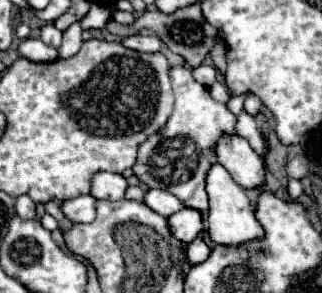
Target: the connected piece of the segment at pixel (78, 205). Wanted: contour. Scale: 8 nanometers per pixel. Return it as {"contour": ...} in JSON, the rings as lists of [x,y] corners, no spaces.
{"contour":[[[80,195],[74,199],[66,199],[62,203],[62,211],[70,221],[92,223],[96,217],[96,199],[92,195]]]}

